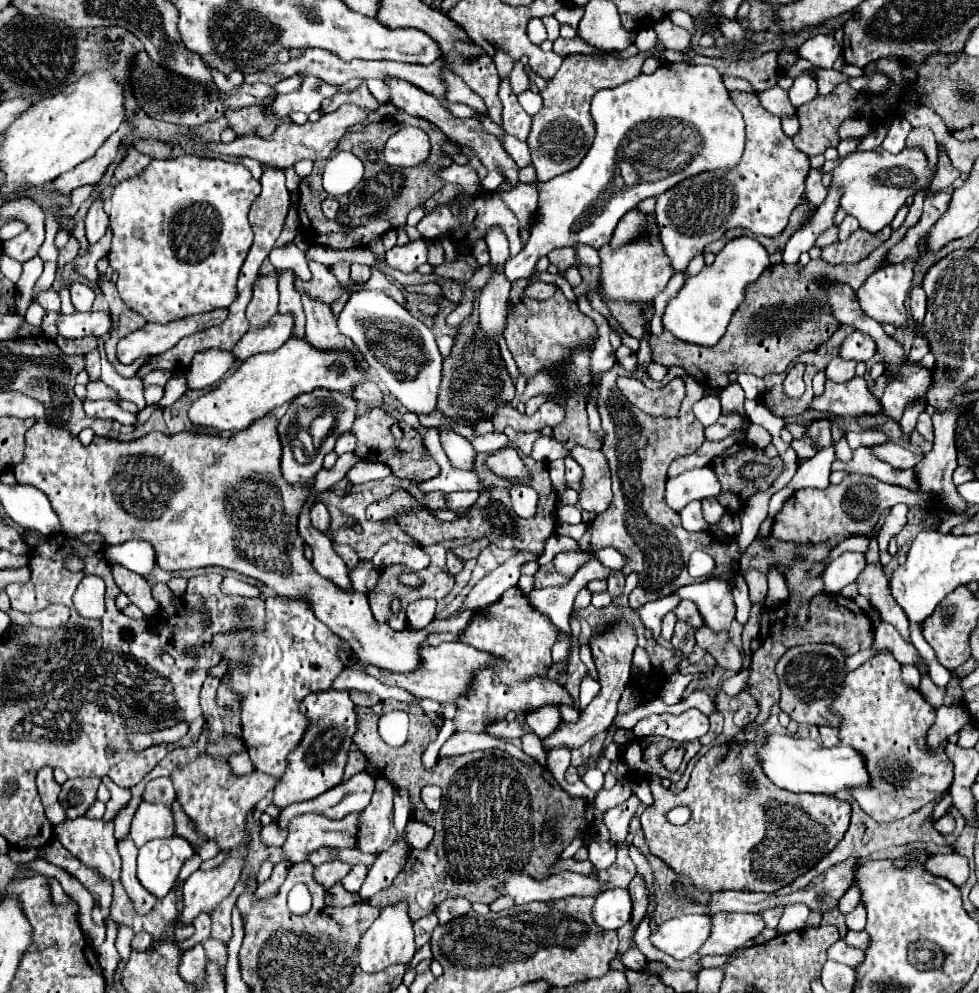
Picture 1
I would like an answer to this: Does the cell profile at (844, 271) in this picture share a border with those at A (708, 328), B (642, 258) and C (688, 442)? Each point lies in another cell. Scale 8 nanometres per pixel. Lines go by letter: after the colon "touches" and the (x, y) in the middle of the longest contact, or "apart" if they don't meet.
A: touches (700, 344)
B: touches (628, 300)
C: touches (694, 378)

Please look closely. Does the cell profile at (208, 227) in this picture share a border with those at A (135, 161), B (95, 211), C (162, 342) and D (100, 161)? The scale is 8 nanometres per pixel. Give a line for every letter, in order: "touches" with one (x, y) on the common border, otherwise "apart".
A: touches (138, 173)
B: touches (108, 222)
C: touches (186, 316)
D: apart

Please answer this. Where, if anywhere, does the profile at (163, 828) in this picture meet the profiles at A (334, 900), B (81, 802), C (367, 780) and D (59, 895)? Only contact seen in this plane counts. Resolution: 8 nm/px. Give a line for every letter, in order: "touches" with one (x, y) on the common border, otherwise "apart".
A: apart
B: apart
C: apart
D: apart

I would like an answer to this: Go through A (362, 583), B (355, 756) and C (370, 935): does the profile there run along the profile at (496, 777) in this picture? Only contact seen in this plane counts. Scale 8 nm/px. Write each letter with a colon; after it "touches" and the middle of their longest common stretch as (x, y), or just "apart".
A: apart
B: touches (363, 753)
C: touches (405, 907)

